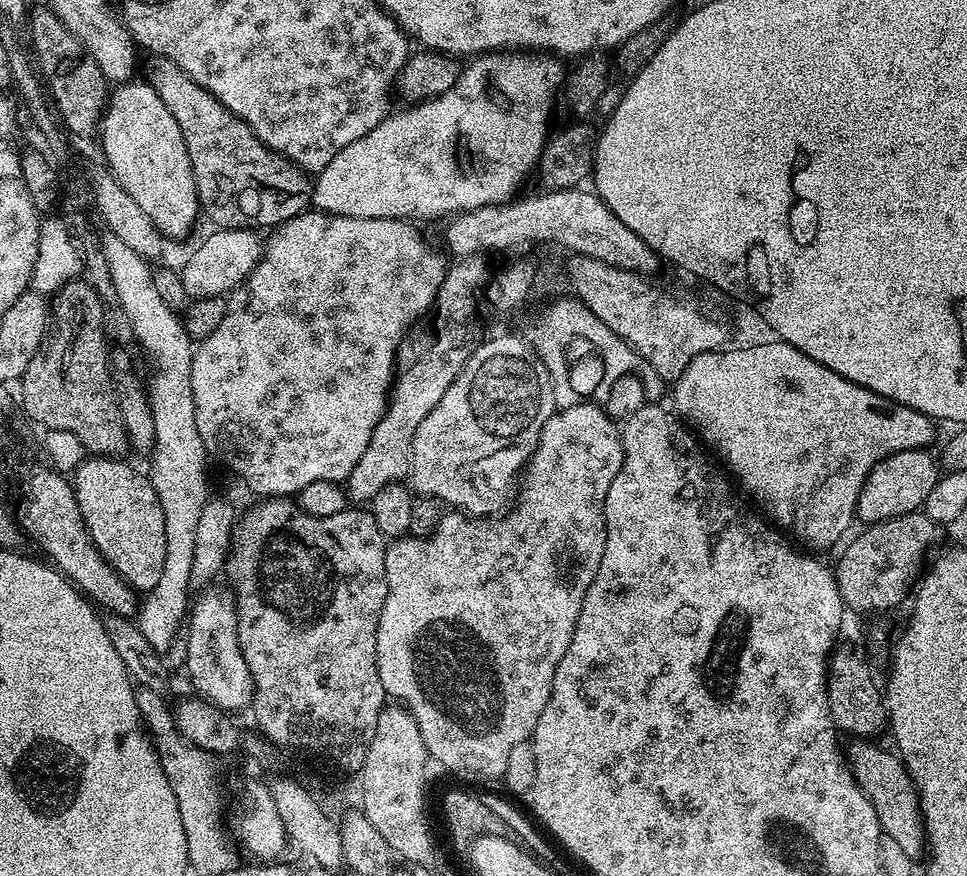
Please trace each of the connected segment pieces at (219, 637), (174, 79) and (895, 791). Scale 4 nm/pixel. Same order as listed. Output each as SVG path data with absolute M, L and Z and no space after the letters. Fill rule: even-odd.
M204 596L200 601L195 601L190 612L190 619L186 624L186 636L188 632L188 676L196 687L195 695L201 700L206 700L218 709L223 709L228 714L234 713L235 708L247 709L252 703L254 689L252 675L246 666L246 660L242 658L242 650L238 646L238 634L236 633L236 613L234 600L228 596Z
M155 54L149 55L148 59L148 76L146 82L158 94L158 98L162 98L162 103L166 105L166 110L170 110L170 114L174 114L174 122L178 122L178 130L182 130L182 138L186 142L186 150L190 154L190 166L194 170L194 182L196 183L196 197L200 199L200 206L203 213L213 220L217 229L251 229L261 230L260 228L275 229L276 225L284 224L290 218L294 218L298 213L305 211L312 204L312 186L313 181L310 179L309 173L303 168L293 164L286 157L278 155L277 152L271 152L267 146L258 139L252 127L245 120L240 120L226 106L222 106L222 102L214 94L210 94L203 86L201 86L194 78L190 78L190 74L186 74L186 70L182 70L182 66L178 66L178 62L174 62L165 56Z
M856 738L846 748L846 763L851 770L856 785L866 794L870 806L874 806L874 814L878 814L880 828L898 842L903 853L911 858L923 857L926 852L924 821L920 815L920 798L916 794L916 786L908 777L899 755L895 751L887 752L879 748L876 742L868 738Z

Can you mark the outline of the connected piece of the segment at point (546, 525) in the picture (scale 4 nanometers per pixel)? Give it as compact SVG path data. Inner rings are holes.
M583 402L553 412L540 435L540 445L536 447L523 469L522 483L519 485L518 499L514 507L505 511L499 518L469 518L464 514L454 514L456 516L450 517L448 524L441 523L431 534L405 534L393 539L385 547L388 589L382 614L378 618L378 674L382 678L385 693L393 701L407 708L416 719L418 727L424 730L428 747L432 748L444 763L451 764L451 768L460 769L460 772L475 773L479 776L493 776L493 773L504 772L506 762L510 759L510 750L514 750L514 746L531 741L532 732L538 726L538 718L542 718L542 710L546 710L546 702L550 702L554 674L558 670L558 662L562 662L562 654L566 654L566 646L570 646L570 638L574 634L574 626L578 622L586 590L590 590L590 582L594 582L594 574L598 574L598 566L602 566L604 503L606 494L610 494L610 482L614 482L624 461L624 442L621 429L612 425L613 417L608 417L599 406L601 405L596 402Z

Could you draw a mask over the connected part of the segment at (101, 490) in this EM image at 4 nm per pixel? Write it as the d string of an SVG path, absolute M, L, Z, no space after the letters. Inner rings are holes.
M98 456L95 458L85 458L74 471L74 487L76 489L76 501L78 510L82 510L82 518L90 538L96 543L96 549L106 558L106 562L117 572L128 585L135 588L137 593L147 594L151 592L154 586L158 586L158 580L162 578L162 566L166 563L166 518L162 514L162 506L158 502L158 494L154 494L151 479L147 475L139 476L130 465L124 464L123 459L110 456Z

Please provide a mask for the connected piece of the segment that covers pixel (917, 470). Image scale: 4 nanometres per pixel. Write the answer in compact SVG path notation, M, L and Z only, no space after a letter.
M915 448L902 450L898 454L890 454L876 461L858 494L855 519L861 525L867 526L921 511L930 490L934 490L937 480L942 475L937 457L933 453L931 456L930 453L931 451L923 448Z

